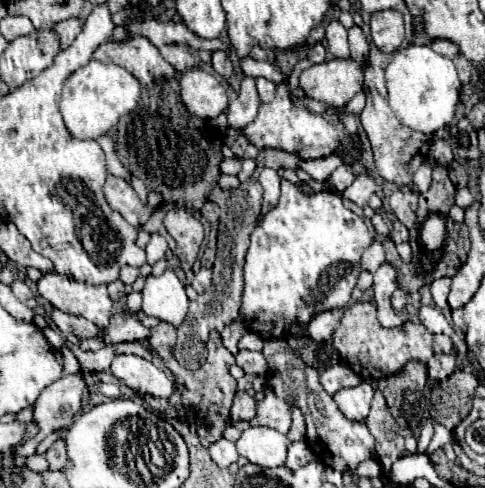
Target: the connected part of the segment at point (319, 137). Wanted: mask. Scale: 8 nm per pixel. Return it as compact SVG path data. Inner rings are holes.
M280 84L276 90L276 98L268 104L262 104L258 110L258 116L252 124L236 130L236 128L228 128L224 132L224 144L232 146L236 136L248 136L248 142L252 142L256 148L276 148L276 150L286 150L296 154L298 158L304 160L314 160L314 158L322 158L322 156L330 156L340 140L338 140L338 132L334 130L332 122L324 120L320 114L310 112L300 100L304 98L304 92L298 90L290 90L290 86Z

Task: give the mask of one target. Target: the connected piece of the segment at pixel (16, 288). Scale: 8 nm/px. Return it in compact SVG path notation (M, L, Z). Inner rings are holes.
M14 280L10 288L12 288L14 296L16 296L22 304L26 304L26 306L30 306L30 308L36 308L36 298L34 298L34 294L32 294L32 290L28 288L26 282L22 282L22 280Z

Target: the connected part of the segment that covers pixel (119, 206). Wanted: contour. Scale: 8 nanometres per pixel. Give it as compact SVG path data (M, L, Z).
M108 174L108 178L106 178L104 194L106 194L106 200L108 200L110 208L120 212L136 228L140 228L148 220L148 216L154 212L154 208L162 202L160 194L150 192L148 194L148 206L144 206L138 200L138 196L132 190L132 186L126 180L116 178L112 174Z

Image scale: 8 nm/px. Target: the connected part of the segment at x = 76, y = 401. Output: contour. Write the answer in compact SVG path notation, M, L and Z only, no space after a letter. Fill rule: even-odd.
M68 374L56 380L52 386L44 388L36 406L34 406L34 422L38 426L38 434L24 442L16 454L21 457L32 456L36 446L52 432L68 428L78 412L82 412L82 396L86 390L84 376Z

